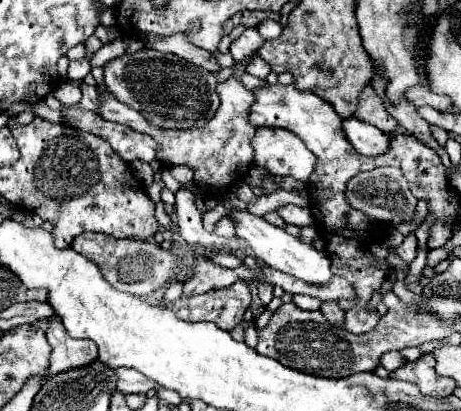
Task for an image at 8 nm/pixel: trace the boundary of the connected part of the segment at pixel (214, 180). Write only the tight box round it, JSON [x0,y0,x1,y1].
[101,55,255,187]

